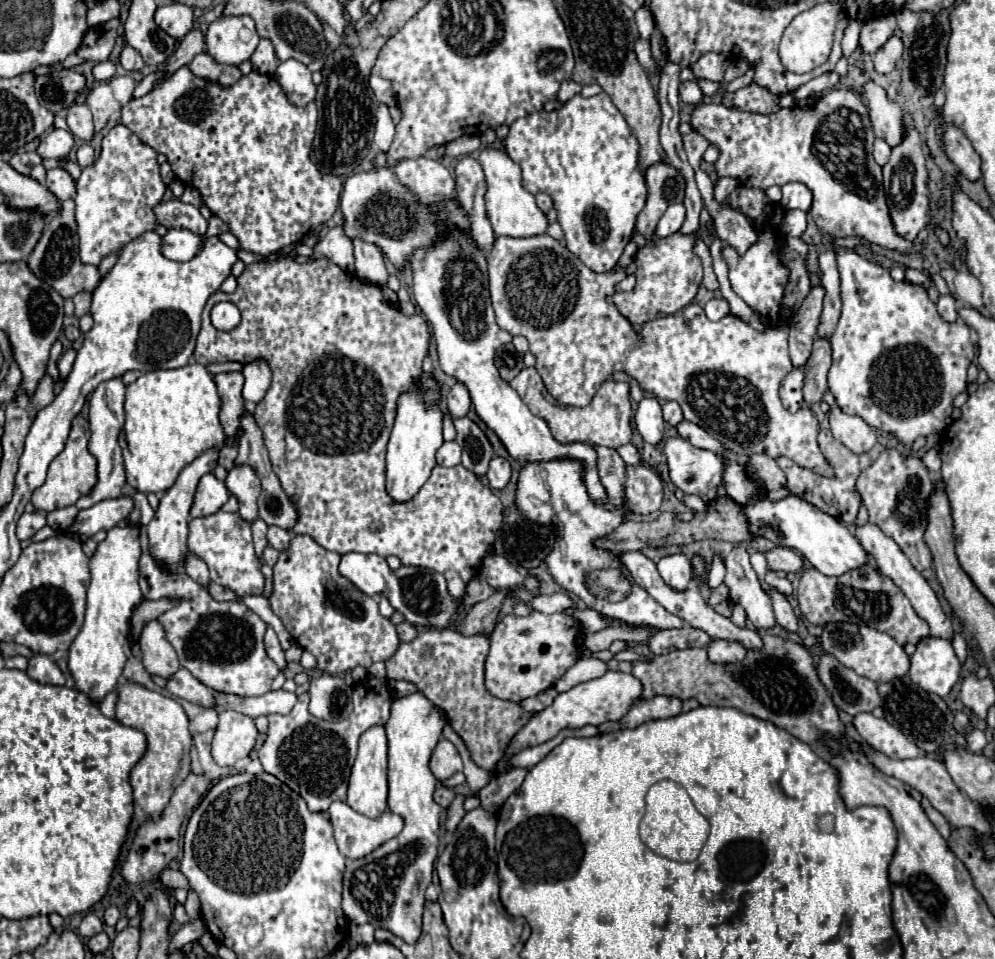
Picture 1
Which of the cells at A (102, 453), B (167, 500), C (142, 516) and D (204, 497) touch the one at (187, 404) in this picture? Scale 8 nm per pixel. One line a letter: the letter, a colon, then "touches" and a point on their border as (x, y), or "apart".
A: touches (118, 439)
B: touches (185, 466)
C: touches (139, 491)
D: apart

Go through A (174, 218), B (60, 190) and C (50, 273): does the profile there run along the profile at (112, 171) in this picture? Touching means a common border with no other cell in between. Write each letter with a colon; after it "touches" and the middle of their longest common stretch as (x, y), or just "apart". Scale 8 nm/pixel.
A: touches (153, 211)
B: touches (76, 190)
C: touches (78, 248)

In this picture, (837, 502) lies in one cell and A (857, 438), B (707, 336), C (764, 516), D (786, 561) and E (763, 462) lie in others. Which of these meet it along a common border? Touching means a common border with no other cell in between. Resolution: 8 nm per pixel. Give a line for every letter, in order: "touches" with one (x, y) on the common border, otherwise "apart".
A: touches (843, 444)
B: touches (812, 468)
C: touches (819, 509)
D: apart
E: touches (782, 470)

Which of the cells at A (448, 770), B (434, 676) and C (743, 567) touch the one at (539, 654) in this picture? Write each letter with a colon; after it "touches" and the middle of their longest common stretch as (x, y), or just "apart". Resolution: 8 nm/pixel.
A: apart
B: touches (484, 678)
C: apart

